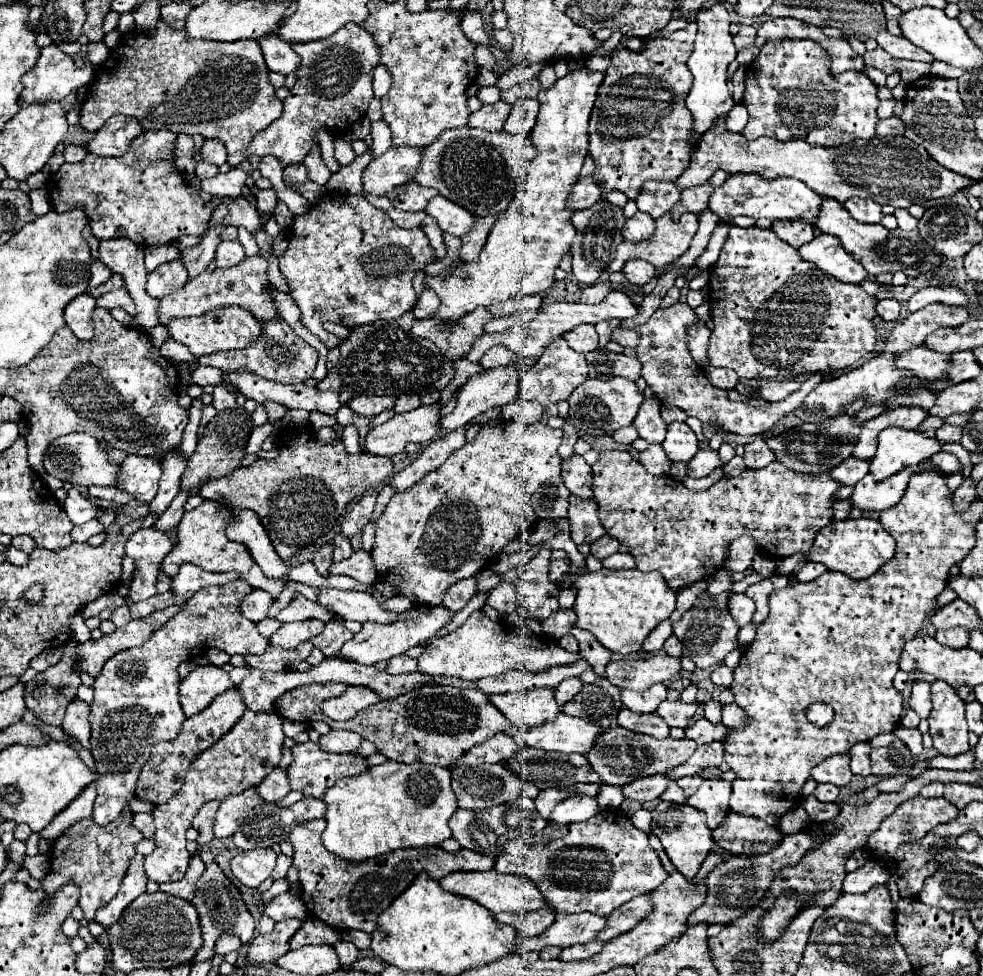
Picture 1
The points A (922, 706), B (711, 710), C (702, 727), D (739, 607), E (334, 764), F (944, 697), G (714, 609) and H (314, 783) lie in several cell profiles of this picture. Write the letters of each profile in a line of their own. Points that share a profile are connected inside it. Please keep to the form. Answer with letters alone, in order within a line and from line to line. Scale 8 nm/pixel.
A
B
C
D
E H
F
G

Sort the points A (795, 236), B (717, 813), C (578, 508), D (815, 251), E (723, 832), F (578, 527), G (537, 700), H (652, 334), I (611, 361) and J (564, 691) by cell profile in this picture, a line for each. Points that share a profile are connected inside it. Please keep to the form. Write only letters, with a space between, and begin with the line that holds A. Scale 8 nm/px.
A
B
C F
D
E
G
H
I
J

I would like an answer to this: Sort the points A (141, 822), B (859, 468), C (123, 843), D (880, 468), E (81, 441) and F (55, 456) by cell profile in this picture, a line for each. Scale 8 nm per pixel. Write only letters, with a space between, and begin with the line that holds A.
A
B
C
D
E F

